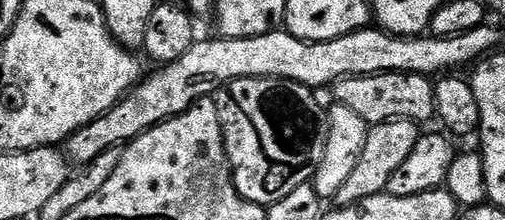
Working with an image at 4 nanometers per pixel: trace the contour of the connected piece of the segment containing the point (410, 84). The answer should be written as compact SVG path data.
M391 71L390 73L382 73L381 75L367 75L366 77L350 77L349 79L340 79L331 88L330 94L335 102L346 105L346 109L351 109L353 113L358 113L358 117L362 117L362 121L366 121L370 125L378 123L390 123L393 119L413 119L418 124L427 124L426 121L430 120L436 114L436 89L433 80L426 75L407 75L406 73L398 73L397 71Z

